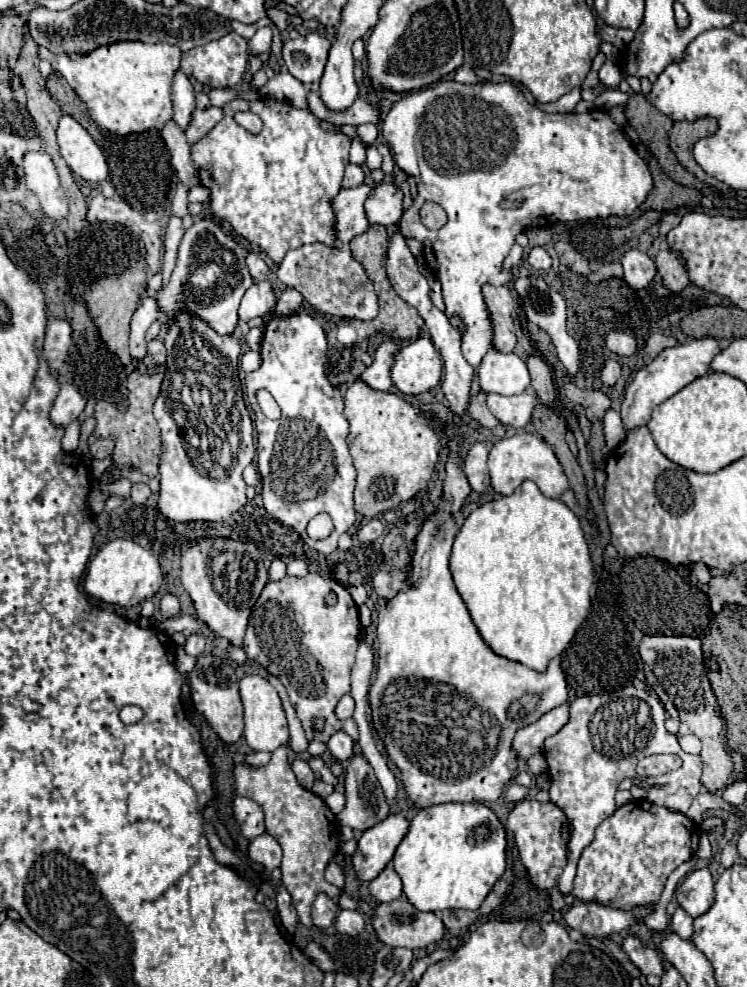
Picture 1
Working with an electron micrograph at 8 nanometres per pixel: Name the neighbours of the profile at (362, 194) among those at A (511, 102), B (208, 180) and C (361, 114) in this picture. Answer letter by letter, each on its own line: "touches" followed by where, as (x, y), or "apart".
A: apart
B: touches (335, 215)
C: apart

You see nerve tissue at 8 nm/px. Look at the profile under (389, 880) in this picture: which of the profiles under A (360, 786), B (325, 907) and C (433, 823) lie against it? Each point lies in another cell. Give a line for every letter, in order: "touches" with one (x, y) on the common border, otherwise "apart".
A: apart
B: apart
C: touches (399, 877)

